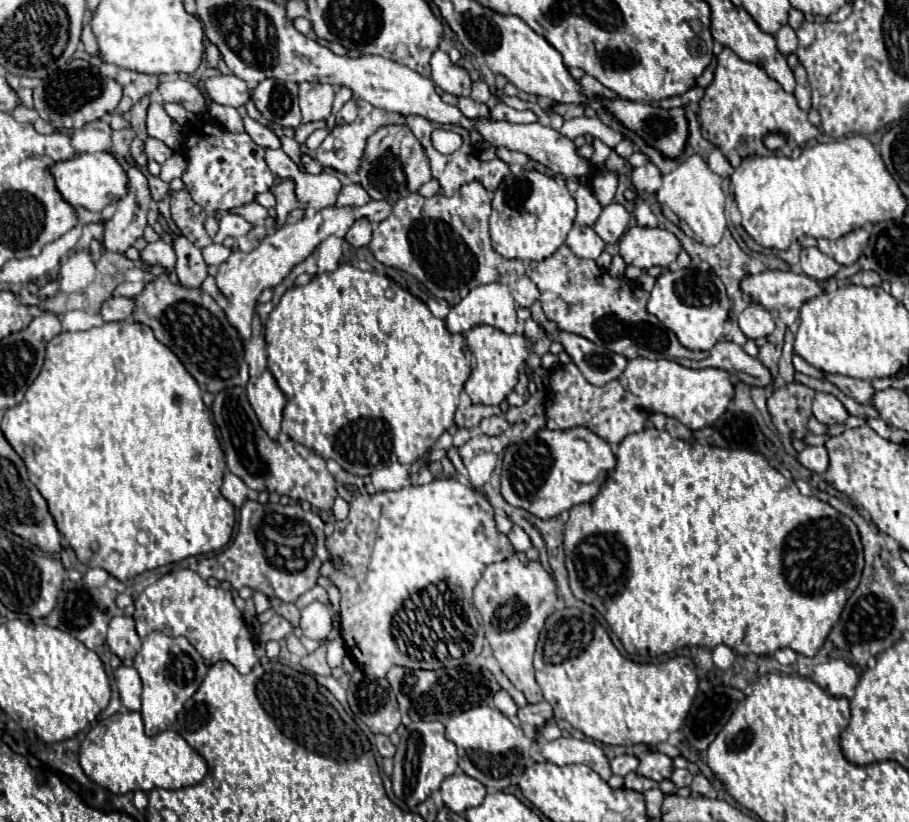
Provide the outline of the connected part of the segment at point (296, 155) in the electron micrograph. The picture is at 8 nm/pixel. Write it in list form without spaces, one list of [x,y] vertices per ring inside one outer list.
[[[280,137],[280,141],[282,141],[282,149],[284,149],[284,153],[300,167],[300,171],[306,171],[304,169],[304,165],[302,165],[302,155],[300,155],[300,145],[294,141],[294,139],[290,139],[290,137]]]

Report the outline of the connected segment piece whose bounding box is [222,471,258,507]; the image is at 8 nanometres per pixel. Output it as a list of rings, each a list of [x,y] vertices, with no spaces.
[[[226,473],[224,475],[224,483],[222,483],[222,495],[234,505],[240,507],[244,501],[248,499],[258,499],[258,491],[252,491],[240,477],[236,477],[234,473]]]

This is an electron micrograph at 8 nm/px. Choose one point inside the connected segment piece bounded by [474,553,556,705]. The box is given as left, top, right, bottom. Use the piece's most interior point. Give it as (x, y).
(514, 597)

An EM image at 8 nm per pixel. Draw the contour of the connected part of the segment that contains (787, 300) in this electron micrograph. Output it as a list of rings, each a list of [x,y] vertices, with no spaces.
[[[762,271],[760,275],[748,275],[742,281],[742,291],[768,311],[782,311],[800,309],[824,289],[808,275],[796,275],[792,271]]]

